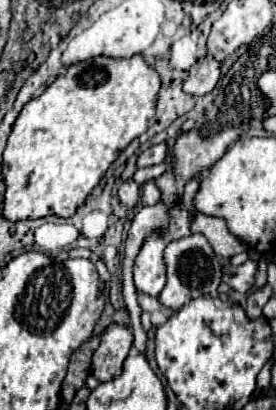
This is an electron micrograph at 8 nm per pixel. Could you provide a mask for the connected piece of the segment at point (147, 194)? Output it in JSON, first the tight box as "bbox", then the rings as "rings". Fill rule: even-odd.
{"bbox":[141,180,161,206],"rings":[[[151,180],[147,184],[143,184],[143,188],[141,188],[141,202],[145,206],[151,206],[151,204],[157,204],[159,200],[161,200],[159,186],[155,182],[151,182]]]}

